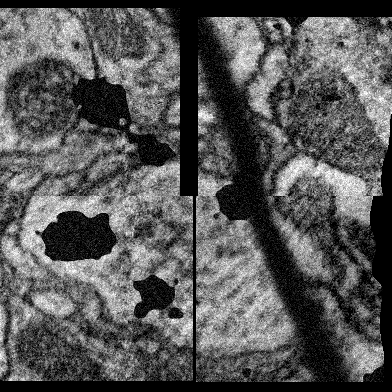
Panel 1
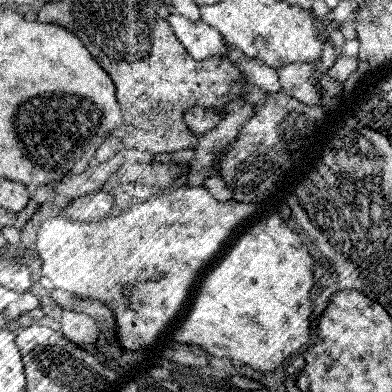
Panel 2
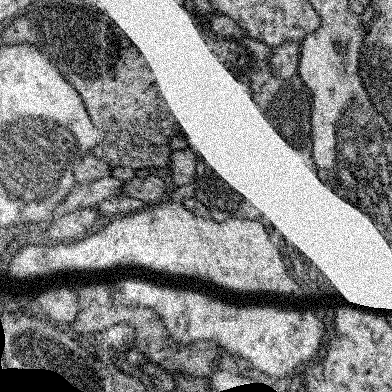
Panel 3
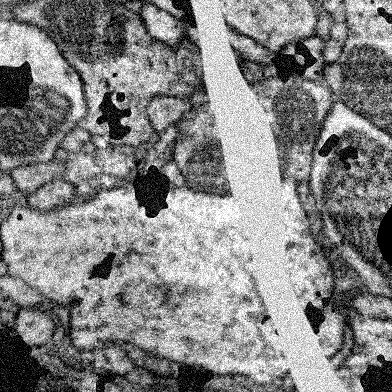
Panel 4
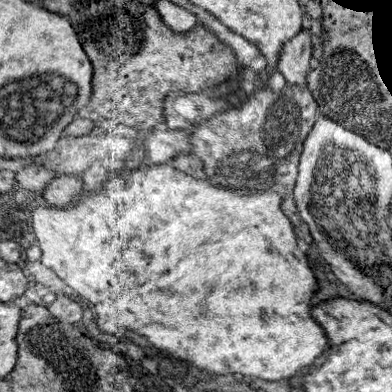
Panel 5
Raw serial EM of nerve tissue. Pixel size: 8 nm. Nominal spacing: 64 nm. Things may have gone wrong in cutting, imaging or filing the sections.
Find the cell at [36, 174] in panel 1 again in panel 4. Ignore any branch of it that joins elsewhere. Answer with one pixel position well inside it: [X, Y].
[27, 178]

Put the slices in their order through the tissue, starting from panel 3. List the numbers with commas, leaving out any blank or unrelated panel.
3, 2, 4, 5, 1

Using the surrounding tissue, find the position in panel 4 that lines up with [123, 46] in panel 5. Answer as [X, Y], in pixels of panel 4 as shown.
[105, 52]

